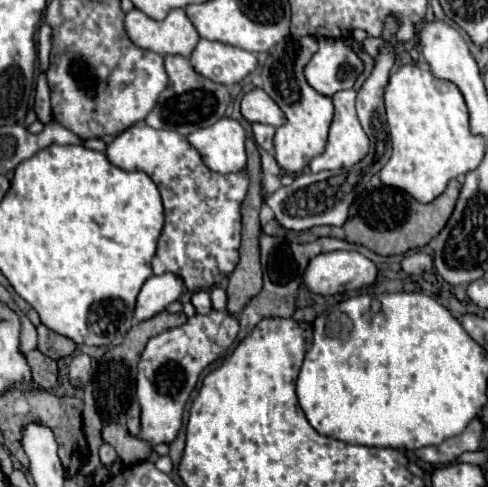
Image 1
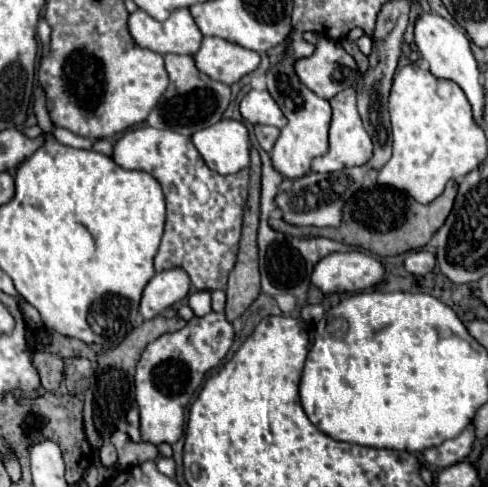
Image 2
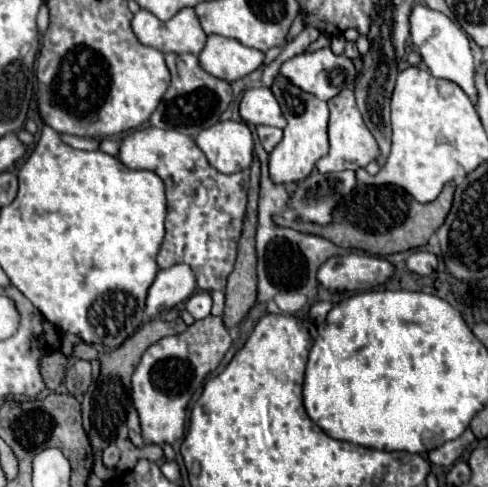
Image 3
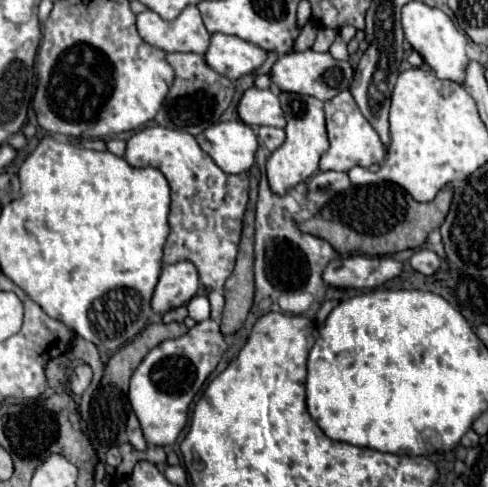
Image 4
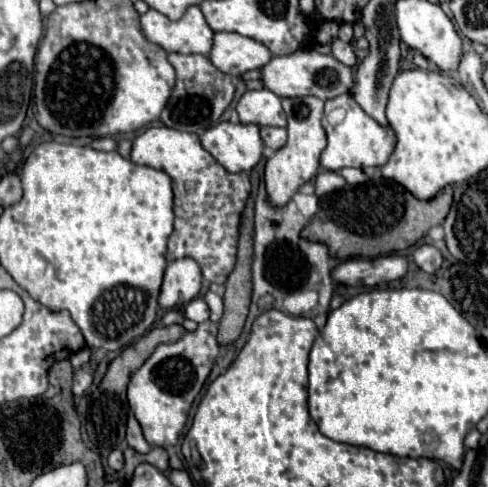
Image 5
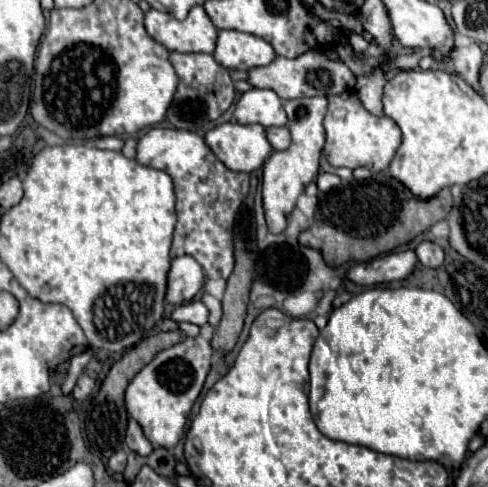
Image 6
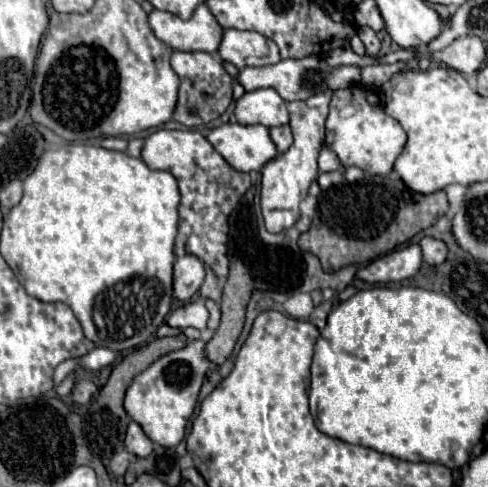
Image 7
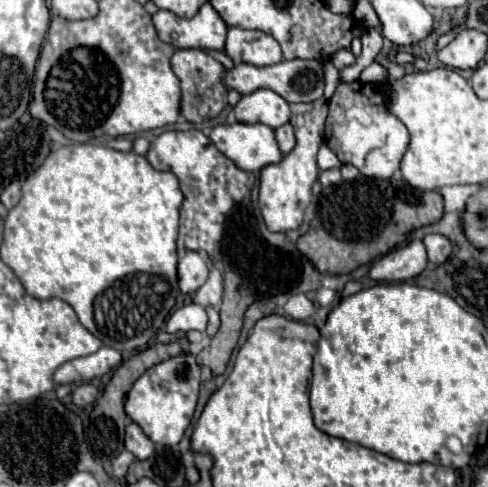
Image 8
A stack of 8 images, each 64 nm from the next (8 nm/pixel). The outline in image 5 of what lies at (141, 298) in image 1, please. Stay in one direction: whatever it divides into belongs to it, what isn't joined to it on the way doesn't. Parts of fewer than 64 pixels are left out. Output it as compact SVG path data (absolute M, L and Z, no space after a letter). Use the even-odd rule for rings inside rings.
M180 258L168 264L162 292L160 292L160 308L180 308L188 304L194 296L198 296L202 288L202 272L200 266L192 258Z

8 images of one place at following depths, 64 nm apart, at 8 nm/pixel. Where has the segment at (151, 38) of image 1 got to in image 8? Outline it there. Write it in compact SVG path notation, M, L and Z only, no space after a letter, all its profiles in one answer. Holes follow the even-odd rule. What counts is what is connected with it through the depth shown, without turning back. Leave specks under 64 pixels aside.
M206 2L194 18L180 18L174 12L158 10L152 16L160 40L176 48L212 48L222 50L228 26L220 14Z

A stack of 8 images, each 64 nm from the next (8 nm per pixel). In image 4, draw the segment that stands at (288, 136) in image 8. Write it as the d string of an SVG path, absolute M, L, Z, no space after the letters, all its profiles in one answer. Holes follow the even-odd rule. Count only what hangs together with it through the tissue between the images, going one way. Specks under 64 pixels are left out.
M260 126L258 130L258 136L260 136L260 142L270 150L274 152L278 146L282 146L282 142L286 140L286 134L282 128L274 128L274 126Z

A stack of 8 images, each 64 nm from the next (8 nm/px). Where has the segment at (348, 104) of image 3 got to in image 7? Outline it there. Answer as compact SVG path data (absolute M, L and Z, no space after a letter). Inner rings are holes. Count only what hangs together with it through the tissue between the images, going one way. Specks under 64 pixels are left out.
M362 84L334 92L326 120L326 146L336 152L344 166L358 166L370 174L390 174L396 156L400 156L406 144L406 132L380 104L370 104L366 92L368 88Z

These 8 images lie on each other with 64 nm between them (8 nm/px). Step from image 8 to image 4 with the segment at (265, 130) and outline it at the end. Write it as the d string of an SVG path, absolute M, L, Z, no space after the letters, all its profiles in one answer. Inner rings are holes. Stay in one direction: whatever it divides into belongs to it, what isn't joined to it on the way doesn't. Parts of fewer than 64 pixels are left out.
M218 122L212 128L206 128L198 138L200 148L212 156L212 160L226 172L226 174L240 174L248 172L254 164L256 150L258 150L258 136L252 126L244 122Z

